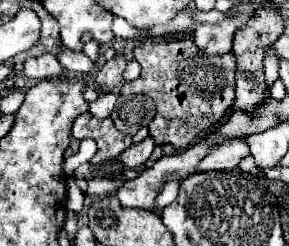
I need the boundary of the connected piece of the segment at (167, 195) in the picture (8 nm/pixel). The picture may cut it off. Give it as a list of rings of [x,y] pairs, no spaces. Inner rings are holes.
[[[169,181],[165,183],[163,191],[157,195],[155,199],[155,205],[153,205],[153,211],[155,213],[161,213],[161,209],[165,209],[175,197],[177,197],[177,191],[179,191],[179,181]]]

